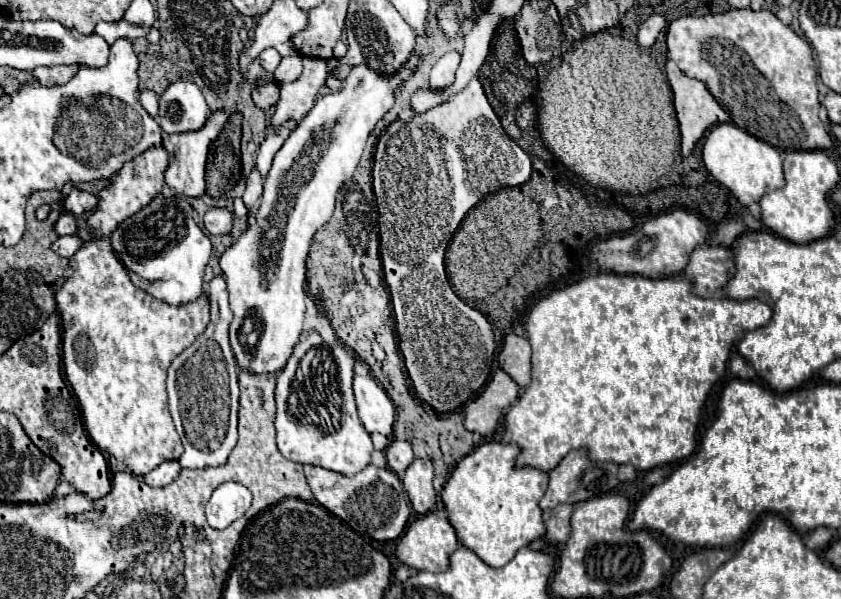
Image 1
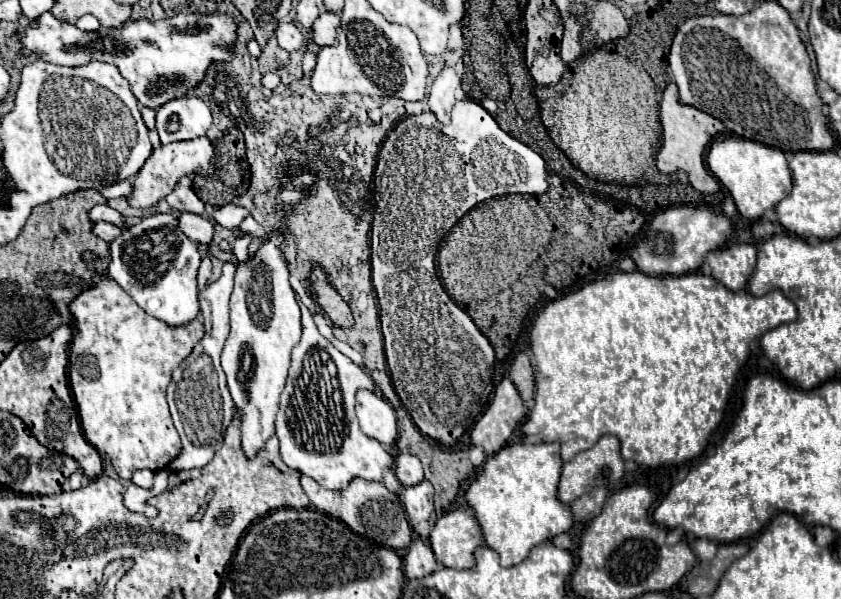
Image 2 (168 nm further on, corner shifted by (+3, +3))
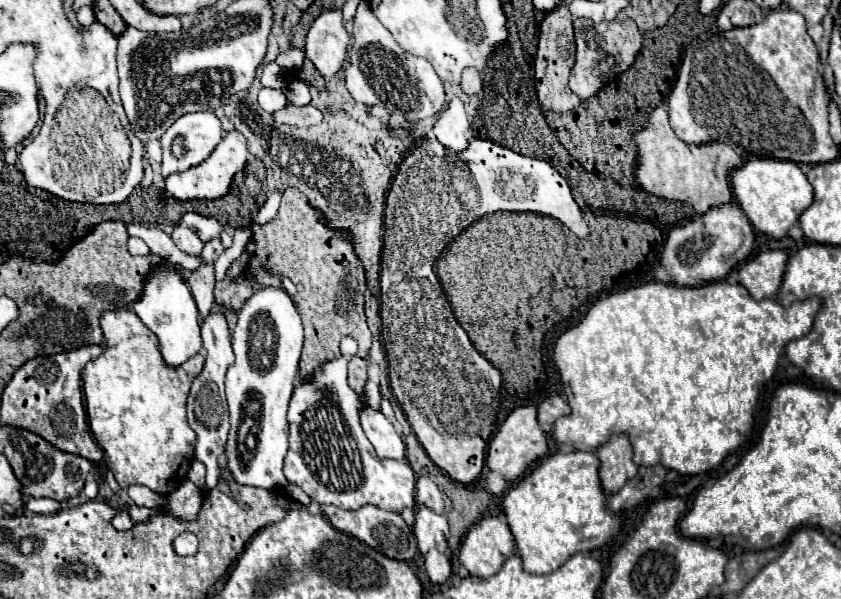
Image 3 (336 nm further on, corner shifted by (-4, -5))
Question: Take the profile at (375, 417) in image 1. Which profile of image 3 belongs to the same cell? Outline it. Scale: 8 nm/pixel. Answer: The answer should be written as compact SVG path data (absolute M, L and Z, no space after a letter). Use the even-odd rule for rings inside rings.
M371 407L363 409L361 427L367 439L371 441L379 459L403 459L405 457L405 443L383 413L373 411Z

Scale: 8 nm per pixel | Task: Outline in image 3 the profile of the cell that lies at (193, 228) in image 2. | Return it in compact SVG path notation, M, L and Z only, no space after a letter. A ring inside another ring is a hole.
M183 223L175 225L171 239L175 241L175 245L187 253L187 255L199 255L203 251L203 243L199 241L199 237L195 237L195 231L187 229Z

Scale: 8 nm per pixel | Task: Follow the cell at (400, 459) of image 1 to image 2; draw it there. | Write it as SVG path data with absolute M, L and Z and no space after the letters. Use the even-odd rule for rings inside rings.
M400 453L394 463L394 473L402 485L416 485L416 481L424 479L420 459L410 453Z

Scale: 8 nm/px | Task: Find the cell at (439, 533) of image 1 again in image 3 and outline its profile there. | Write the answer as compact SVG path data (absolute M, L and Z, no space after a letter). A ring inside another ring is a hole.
M504 514L485 517L473 525L459 547L459 561L471 575L491 577L515 553L515 537Z

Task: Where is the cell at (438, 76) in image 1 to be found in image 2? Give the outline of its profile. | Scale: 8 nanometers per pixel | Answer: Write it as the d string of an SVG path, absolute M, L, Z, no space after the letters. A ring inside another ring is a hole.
M444 65L440 69L438 77L430 85L430 93L428 93L430 111L436 113L436 117L442 123L448 123L448 113L450 113L452 105L464 96L465 92L456 69L452 65Z

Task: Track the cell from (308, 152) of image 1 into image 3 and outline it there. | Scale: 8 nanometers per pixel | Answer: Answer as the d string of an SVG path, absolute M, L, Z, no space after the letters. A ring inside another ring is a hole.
M267 287L261 289L259 293L253 293L239 311L239 321L233 333L235 363L233 367L229 367L225 377L225 393L231 421L229 439L225 445L227 471L239 485L263 487L269 491L287 487L287 479L283 477L281 471L283 457L287 453L287 405L297 381L301 347L303 347L303 325L289 295L277 287Z

